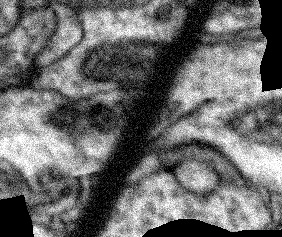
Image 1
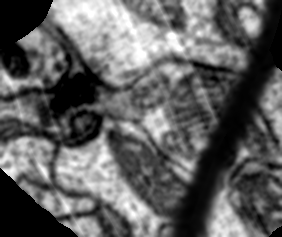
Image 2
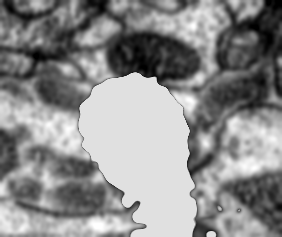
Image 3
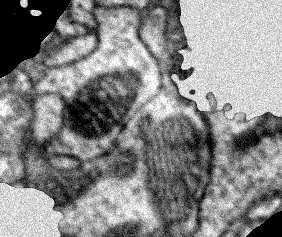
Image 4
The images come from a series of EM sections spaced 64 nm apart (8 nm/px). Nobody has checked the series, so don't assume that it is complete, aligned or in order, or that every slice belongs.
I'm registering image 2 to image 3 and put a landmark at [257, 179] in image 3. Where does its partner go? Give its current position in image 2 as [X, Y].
[154, 21]

